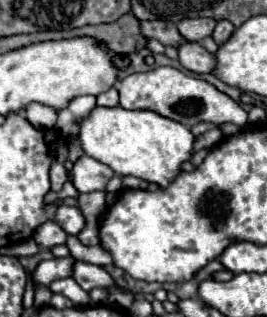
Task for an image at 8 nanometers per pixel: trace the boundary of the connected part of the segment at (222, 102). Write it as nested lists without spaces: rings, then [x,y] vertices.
[[[160,66],[160,68],[144,72],[144,74],[130,74],[118,84],[118,90],[120,90],[122,108],[154,110],[170,120],[182,122],[184,126],[192,126],[198,122],[212,122],[212,124],[232,122],[236,126],[248,124],[248,114],[228,94],[216,90],[210,82],[186,76],[184,72],[180,72],[172,66]]]

